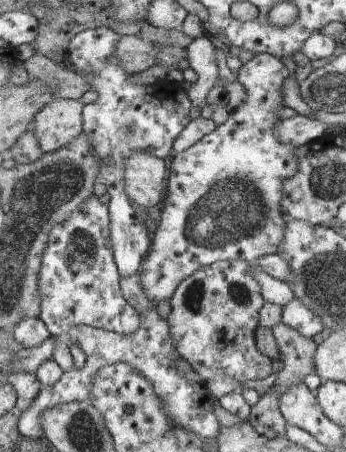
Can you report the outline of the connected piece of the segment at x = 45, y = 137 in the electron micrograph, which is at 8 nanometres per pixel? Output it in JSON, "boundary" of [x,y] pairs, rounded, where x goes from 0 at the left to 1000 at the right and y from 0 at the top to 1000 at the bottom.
{"boundary":[[[162,217],[101,254],[98,299],[124,341],[159,336],[231,299],[240,237],[231,221]]]}

